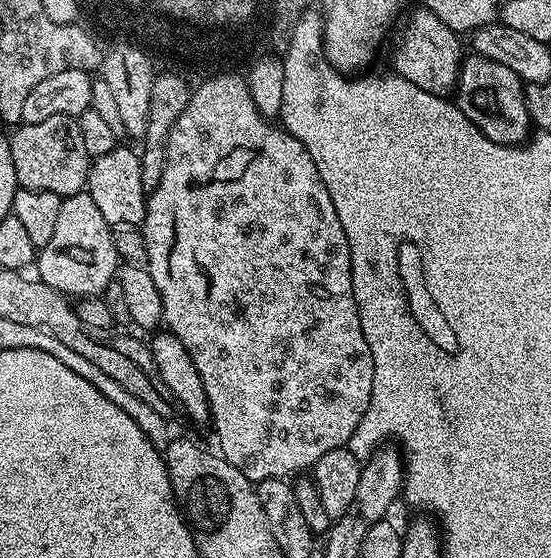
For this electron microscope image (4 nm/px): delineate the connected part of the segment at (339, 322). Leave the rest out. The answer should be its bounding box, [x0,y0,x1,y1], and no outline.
[143,174,373,484]

